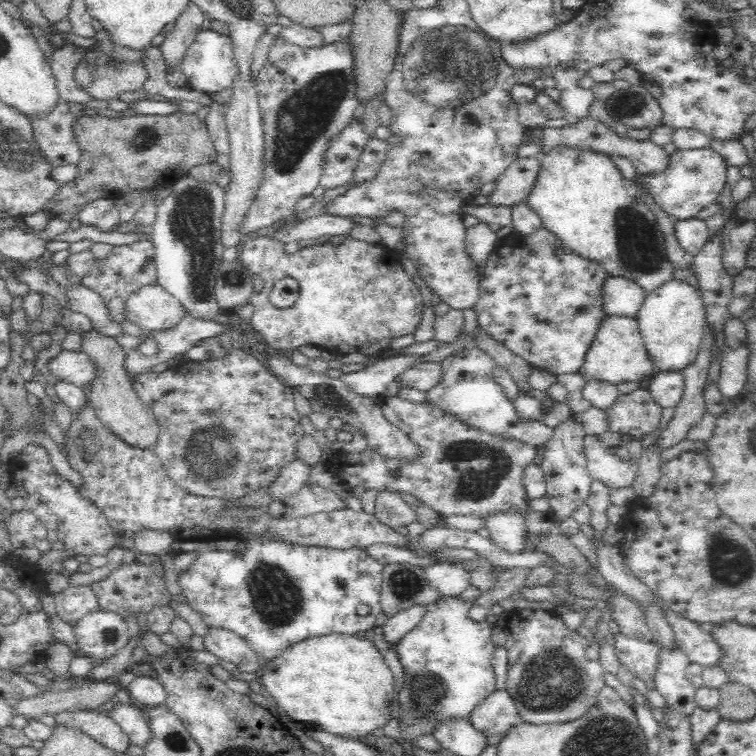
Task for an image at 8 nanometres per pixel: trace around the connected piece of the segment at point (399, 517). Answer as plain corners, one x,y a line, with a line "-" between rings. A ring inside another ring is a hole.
380,491
376,499
374,514
380,523
394,529
398,525
407,526
417,522
417,514
414,508
408,506
398,493

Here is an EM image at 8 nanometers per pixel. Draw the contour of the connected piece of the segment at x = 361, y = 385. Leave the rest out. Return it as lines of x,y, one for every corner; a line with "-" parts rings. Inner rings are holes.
395,355
378,360
364,367
364,370
340,374
339,380
355,394
375,401
400,374
404,373
404,370
412,368
417,363
416,359
417,356
414,355

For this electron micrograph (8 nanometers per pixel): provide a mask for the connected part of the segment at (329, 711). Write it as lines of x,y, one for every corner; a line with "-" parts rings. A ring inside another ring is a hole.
338,633
326,634
322,636
315,636
302,640
302,642
296,642
292,644
291,648
288,648
285,652
282,652
276,659
263,661
262,669
259,671
262,674
263,690
271,698
271,700
280,708
284,708
286,714
296,720
296,722
314,722
320,730
328,732
333,735
341,737
357,738
366,734
373,733
376,728
384,726
388,720
393,718
393,712
395,707
390,705
390,697
394,696
396,692
396,684
394,684
394,676
392,670
388,667
388,664
384,661
382,654
380,654
377,646
374,644
372,637
366,639
360,639
356,635
342,635

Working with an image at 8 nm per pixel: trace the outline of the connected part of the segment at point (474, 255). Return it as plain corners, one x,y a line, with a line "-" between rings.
482,222
480,226
466,228
465,251
470,262
476,266
484,264
490,258
491,252
499,242
495,232
488,227
488,223

